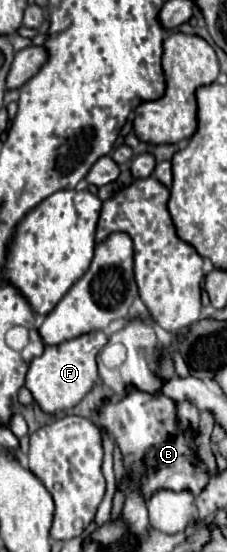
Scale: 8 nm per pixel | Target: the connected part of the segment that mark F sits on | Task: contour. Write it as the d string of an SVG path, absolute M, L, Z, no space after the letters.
M88 332L58 346L46 346L44 354L30 362L26 374L26 388L32 392L34 402L42 408L42 412L56 414L62 410L70 410L92 390L94 382L98 380L96 354L106 342L108 336L104 332Z

